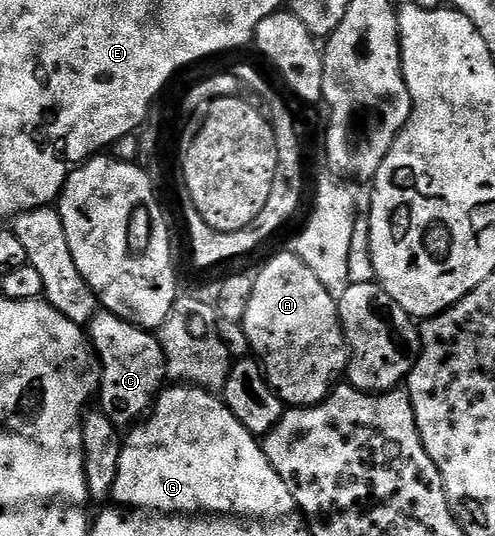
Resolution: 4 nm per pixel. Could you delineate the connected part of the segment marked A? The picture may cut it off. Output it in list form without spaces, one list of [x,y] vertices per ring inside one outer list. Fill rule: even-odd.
[[[293,251],[276,254],[256,273],[252,299],[248,299],[248,311],[240,324],[248,335],[251,350],[266,370],[266,380],[287,406],[319,405],[345,374],[348,346],[346,334],[342,332],[342,320],[338,318],[337,300]]]

